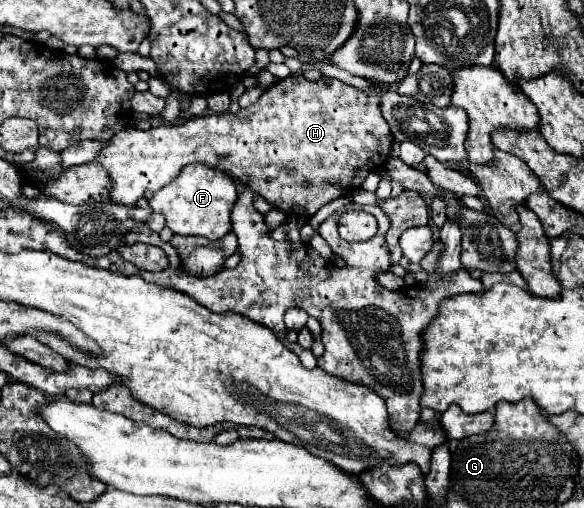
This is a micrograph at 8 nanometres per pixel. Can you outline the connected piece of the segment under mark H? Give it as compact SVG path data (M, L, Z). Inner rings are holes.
M297 73L277 81L259 97L257 103L247 109L239 109L239 113L213 113L193 117L179 125L151 127L149 131L123 129L97 155L97 161L113 179L113 203L133 207L147 189L157 191L159 187L171 183L187 163L205 163L225 171L241 183L247 181L255 193L263 195L273 209L285 213L287 217L309 219L333 199L359 191L365 177L387 163L393 147L393 135L381 115L381 99L377 99L377 91L385 91L385 87L377 87L377 83L373 83L373 91L361 91L331 77L307 81Z

